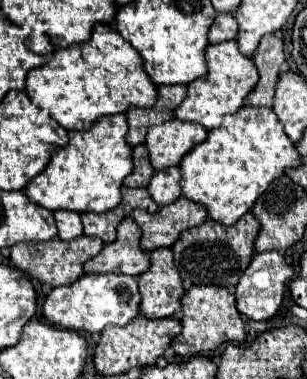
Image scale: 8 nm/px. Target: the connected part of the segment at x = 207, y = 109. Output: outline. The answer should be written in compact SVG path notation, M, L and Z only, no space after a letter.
M234 40L222 44L210 44L206 50L206 60L208 60L208 74L188 84L188 94L184 102L176 108L176 118L198 122L208 130L212 130L222 124L222 118L226 114L236 114L244 106L246 96L250 94L250 90L254 90L258 82L258 68L254 66L252 58L244 56L238 50L238 44Z

